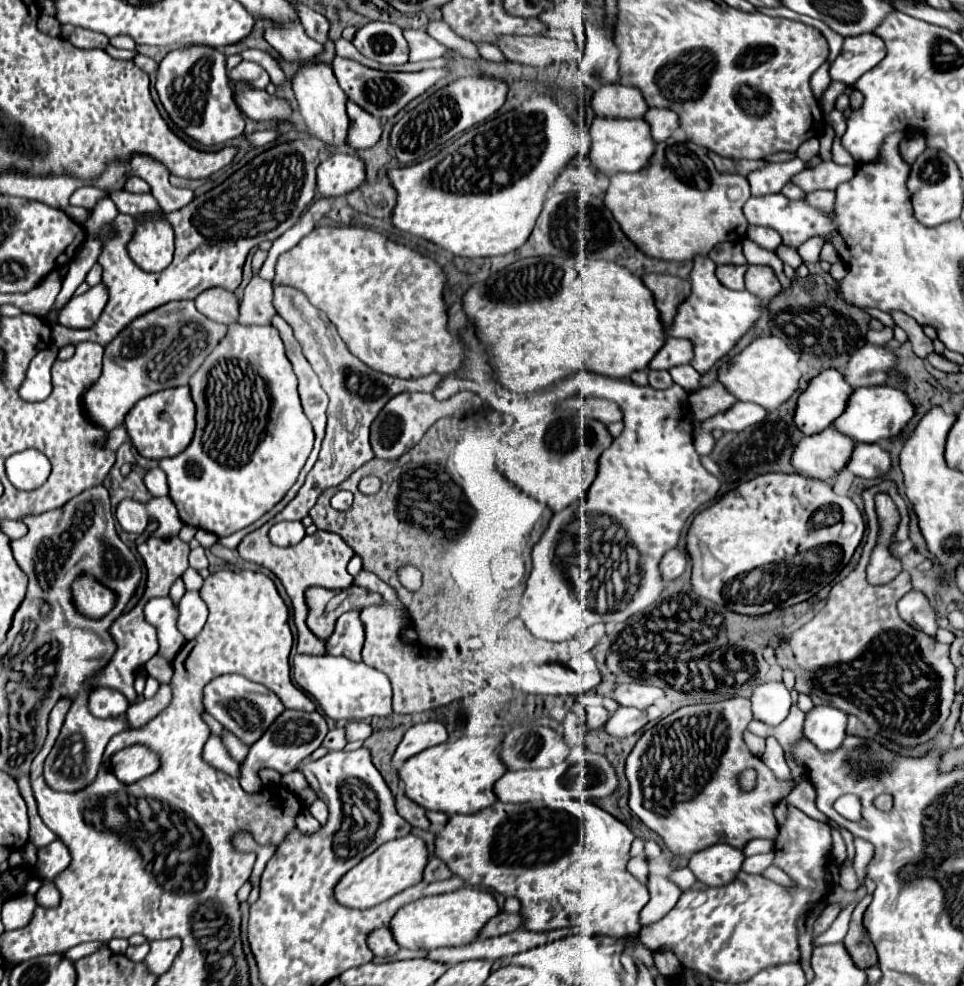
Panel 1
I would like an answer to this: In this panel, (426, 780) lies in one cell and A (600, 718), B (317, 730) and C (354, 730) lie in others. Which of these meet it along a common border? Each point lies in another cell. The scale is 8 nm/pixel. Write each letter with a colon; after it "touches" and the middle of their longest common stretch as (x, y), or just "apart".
A: apart
B: apart
C: apart

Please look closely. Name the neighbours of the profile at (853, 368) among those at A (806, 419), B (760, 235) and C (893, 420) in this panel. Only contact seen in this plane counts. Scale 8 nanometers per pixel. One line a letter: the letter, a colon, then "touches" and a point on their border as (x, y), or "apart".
A: touches (846, 380)
B: apart
C: touches (868, 386)

